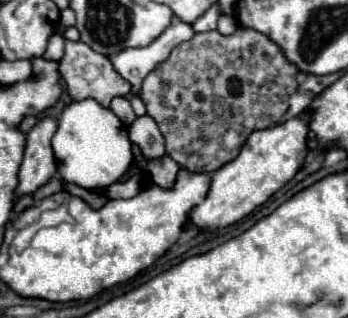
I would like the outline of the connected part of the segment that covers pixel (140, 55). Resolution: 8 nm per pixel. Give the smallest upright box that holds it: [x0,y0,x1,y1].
[109,22,193,94]

